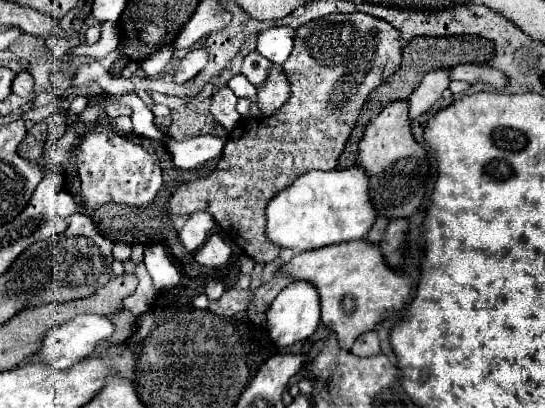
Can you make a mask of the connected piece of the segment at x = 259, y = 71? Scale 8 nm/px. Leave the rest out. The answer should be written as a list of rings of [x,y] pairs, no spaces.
[[[251,52],[249,56],[245,56],[243,66],[241,66],[241,74],[255,86],[263,86],[265,78],[267,78],[267,68],[269,68],[269,60],[263,58],[259,52]]]

